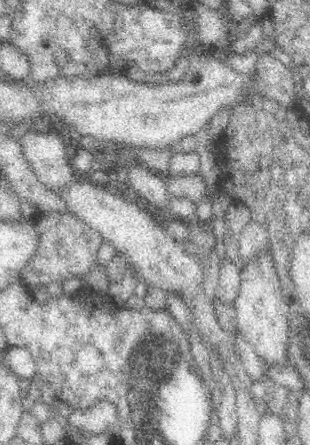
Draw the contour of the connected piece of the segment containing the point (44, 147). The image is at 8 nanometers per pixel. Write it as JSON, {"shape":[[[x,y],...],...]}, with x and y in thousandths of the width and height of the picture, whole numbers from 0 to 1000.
{"shape":[[[106,288],[58,315],[103,384],[155,425],[190,427],[245,393],[213,357],[219,317],[190,299],[148,301]]]}

